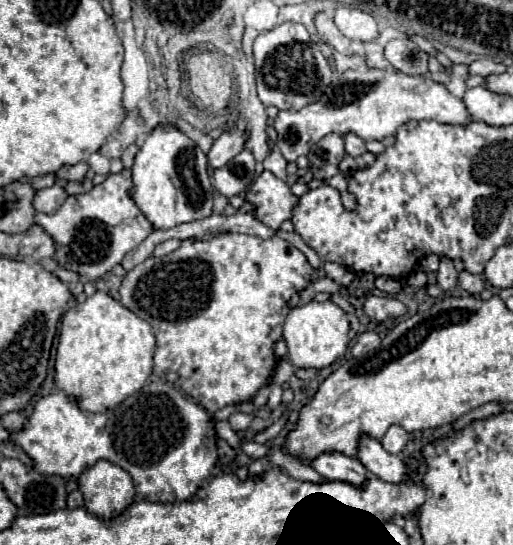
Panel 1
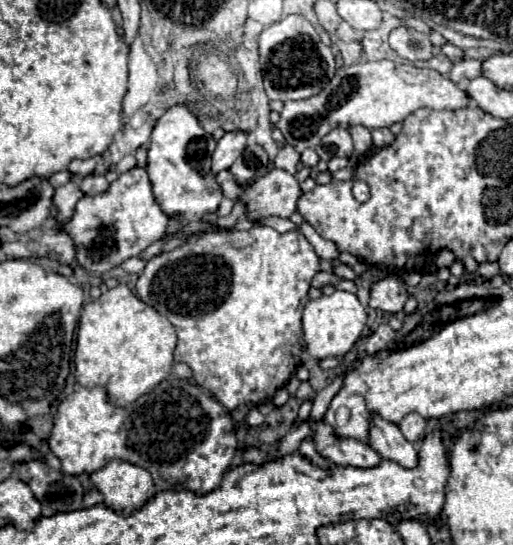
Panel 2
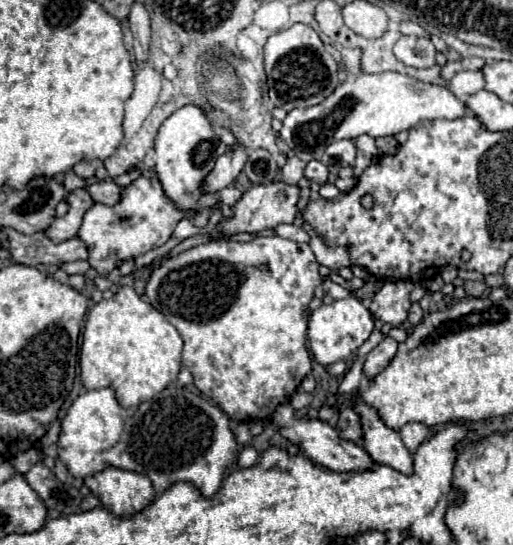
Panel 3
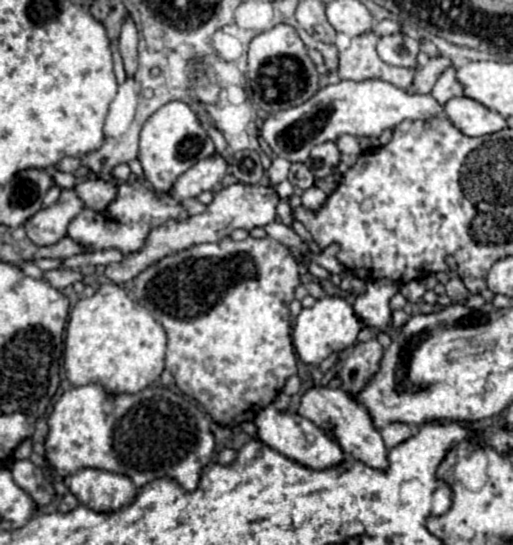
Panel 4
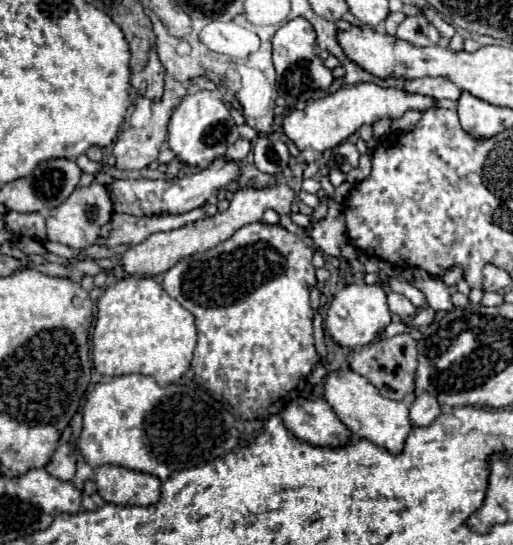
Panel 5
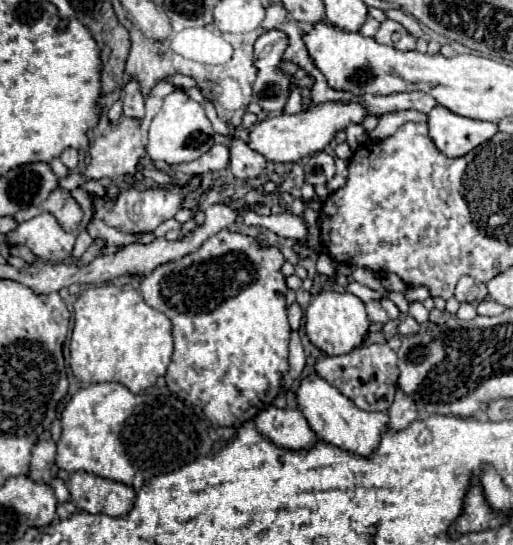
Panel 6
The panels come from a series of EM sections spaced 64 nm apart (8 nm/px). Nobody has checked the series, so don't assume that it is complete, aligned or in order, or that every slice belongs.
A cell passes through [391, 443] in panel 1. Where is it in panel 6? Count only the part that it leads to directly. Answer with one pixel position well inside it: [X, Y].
[402, 414]

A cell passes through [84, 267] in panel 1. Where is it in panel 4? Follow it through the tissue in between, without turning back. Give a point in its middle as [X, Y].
[136, 210]

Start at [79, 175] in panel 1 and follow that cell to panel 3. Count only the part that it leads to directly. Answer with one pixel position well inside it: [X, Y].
[87, 170]

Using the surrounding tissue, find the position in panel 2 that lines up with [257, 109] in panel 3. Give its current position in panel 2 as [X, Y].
[251, 102]

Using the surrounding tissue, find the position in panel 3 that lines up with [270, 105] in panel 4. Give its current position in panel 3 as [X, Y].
[285, 105]

